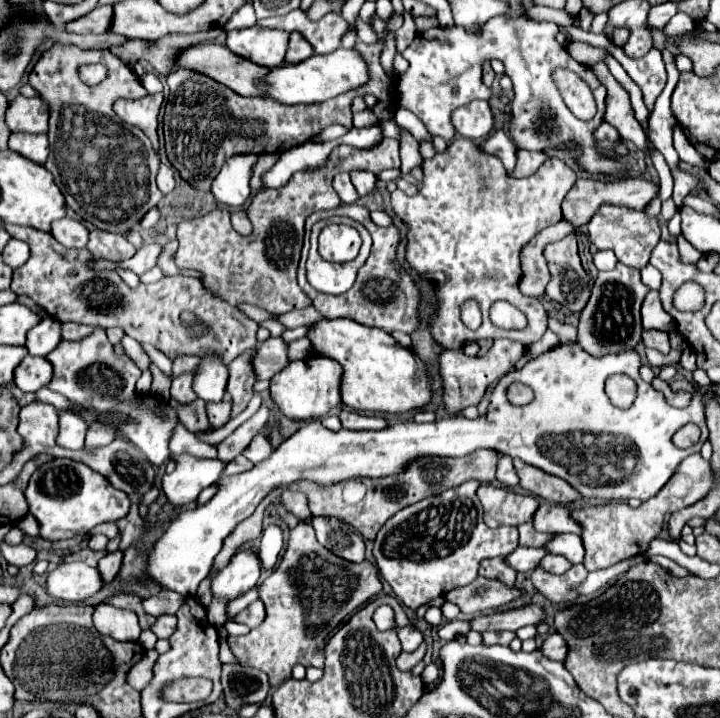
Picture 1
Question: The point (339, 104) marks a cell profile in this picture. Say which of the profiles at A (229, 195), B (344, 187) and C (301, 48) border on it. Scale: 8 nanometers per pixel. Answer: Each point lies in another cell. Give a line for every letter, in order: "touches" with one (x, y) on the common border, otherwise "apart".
A: touches (225, 161)
B: apart
C: apart

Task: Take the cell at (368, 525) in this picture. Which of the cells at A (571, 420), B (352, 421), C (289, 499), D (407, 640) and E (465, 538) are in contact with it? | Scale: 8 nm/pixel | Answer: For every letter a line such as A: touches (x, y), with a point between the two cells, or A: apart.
A: touches (422, 459)
B: apart
C: touches (305, 496)
D: apart
E: touches (421, 500)

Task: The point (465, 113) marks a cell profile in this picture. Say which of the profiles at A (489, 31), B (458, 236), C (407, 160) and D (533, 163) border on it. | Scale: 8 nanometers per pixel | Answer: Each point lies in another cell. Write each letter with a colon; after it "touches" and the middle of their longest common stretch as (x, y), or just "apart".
A: touches (460, 106)
B: touches (469, 138)
C: apart
D: apart

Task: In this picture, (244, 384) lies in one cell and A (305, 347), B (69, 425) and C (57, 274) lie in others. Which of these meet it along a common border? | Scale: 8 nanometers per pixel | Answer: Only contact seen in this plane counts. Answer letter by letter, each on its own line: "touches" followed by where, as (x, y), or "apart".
A: apart
B: apart
C: touches (240, 354)

